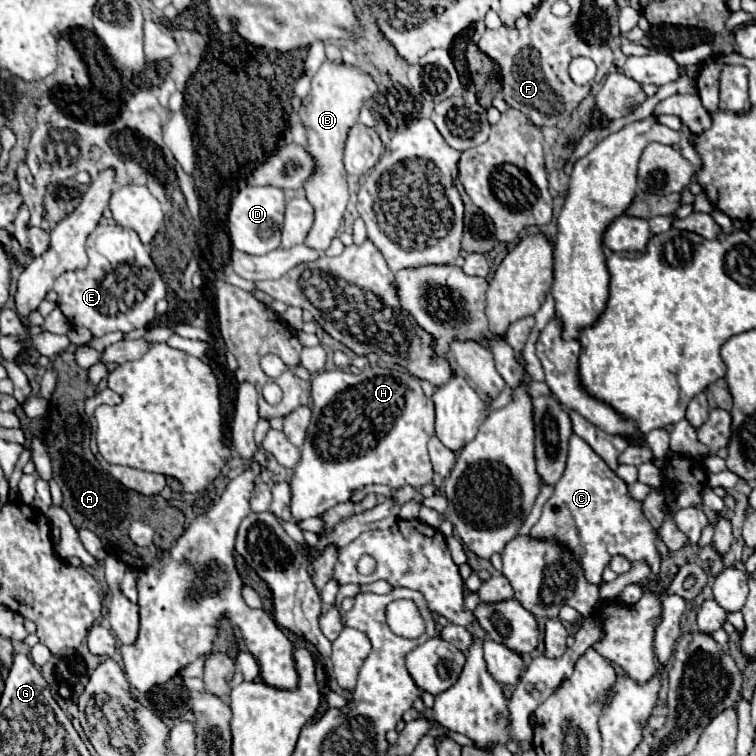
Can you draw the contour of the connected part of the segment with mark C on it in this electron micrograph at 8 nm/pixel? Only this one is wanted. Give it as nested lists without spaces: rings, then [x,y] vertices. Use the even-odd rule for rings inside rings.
[[[579,436],[569,440],[567,468],[561,480],[555,484],[551,498],[543,506],[539,522],[531,528],[531,538],[563,544],[583,568],[589,584],[601,586],[603,570],[611,558],[621,554],[629,562],[645,562],[651,568],[647,584],[659,582],[659,554],[655,550],[653,526],[641,512],[641,502],[627,496],[627,484],[591,450],[591,446]]]

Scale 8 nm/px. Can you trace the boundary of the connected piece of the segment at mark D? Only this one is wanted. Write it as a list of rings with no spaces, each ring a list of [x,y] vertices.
[[[245,186],[233,198],[233,208],[229,210],[229,236],[233,236],[233,248],[245,254],[267,254],[281,246],[281,224],[285,210],[285,194],[275,186]]]

